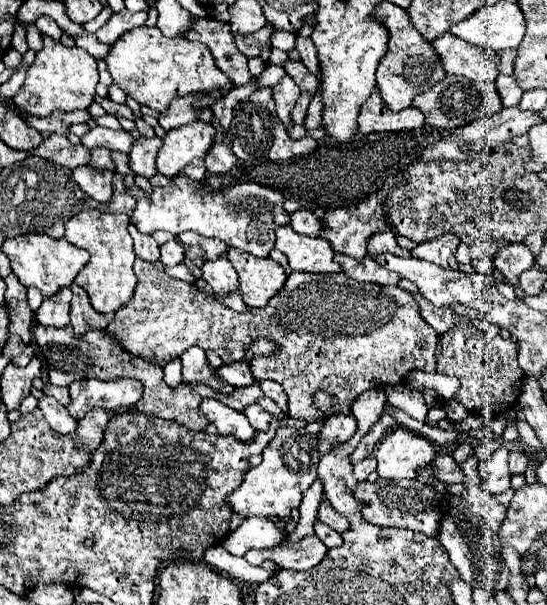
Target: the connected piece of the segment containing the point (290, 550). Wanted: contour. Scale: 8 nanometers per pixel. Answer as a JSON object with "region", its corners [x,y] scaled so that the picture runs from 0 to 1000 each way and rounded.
{"region":[[[558,886],[543,896],[499,902],[495,909],[455,909],[448,916],[448,926],[463,936],[473,936],[484,926],[495,926],[514,939],[558,945],[580,936],[594,922],[594,916],[598,916],[598,902],[580,886]]]}

